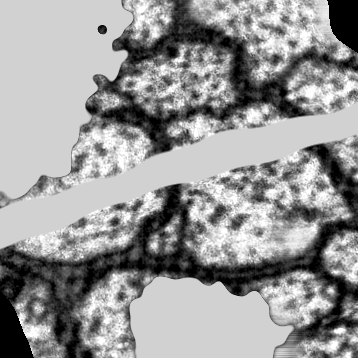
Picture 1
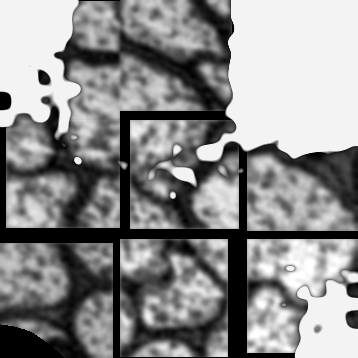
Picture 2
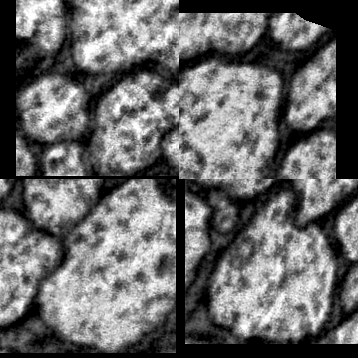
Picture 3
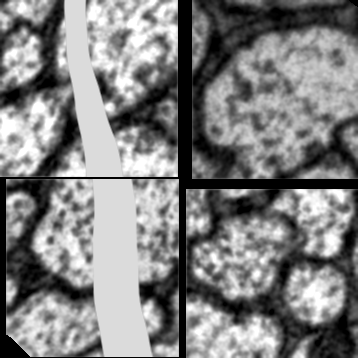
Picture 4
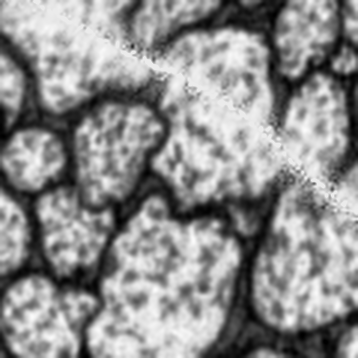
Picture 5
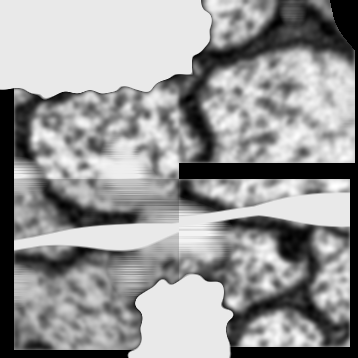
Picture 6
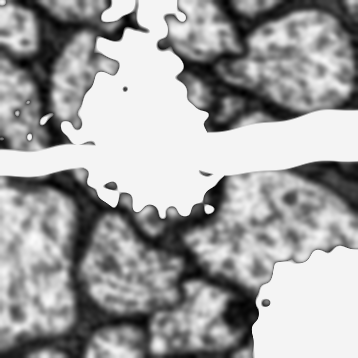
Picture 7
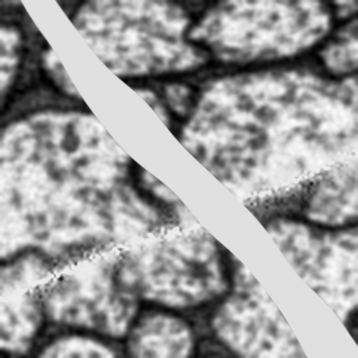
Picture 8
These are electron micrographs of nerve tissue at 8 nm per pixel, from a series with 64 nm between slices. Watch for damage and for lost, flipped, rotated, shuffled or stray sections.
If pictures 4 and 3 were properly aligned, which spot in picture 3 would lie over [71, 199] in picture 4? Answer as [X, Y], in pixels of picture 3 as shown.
[251, 140]

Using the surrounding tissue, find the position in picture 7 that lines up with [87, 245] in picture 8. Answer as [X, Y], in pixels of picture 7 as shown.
[238, 282]

